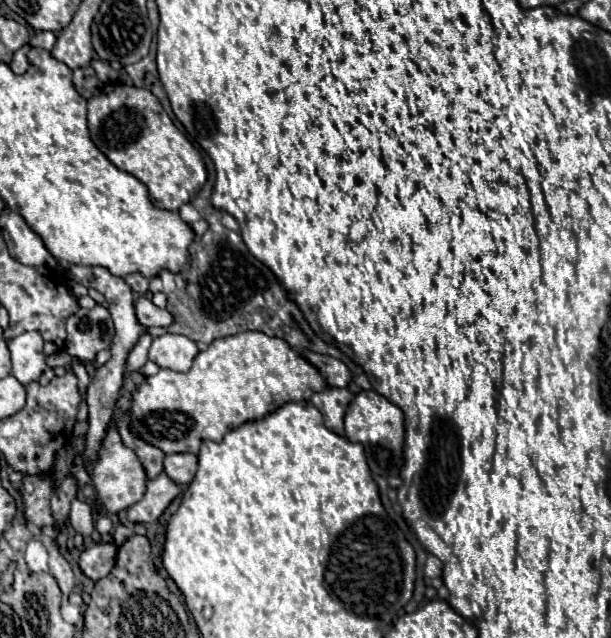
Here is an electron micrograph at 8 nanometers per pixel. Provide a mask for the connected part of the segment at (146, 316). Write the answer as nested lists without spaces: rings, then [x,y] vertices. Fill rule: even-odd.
[[[144,296],[138,298],[138,302],[136,302],[136,318],[146,328],[150,328],[150,326],[168,328],[174,322],[174,316],[168,310],[162,310],[162,308],[154,306],[152,300],[148,300]]]

